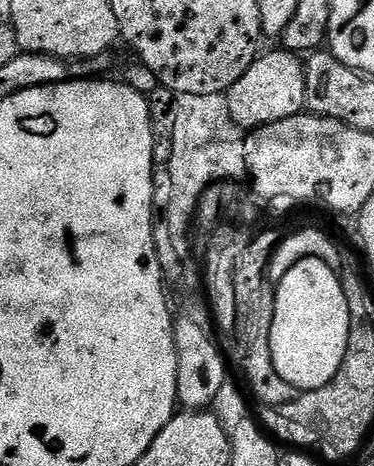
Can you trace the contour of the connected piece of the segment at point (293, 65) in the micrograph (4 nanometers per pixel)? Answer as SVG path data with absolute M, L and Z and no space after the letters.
M285 49L277 50L267 55L266 52L259 54L248 73L244 73L244 77L240 77L240 81L236 81L236 85L232 85L232 89L225 94L232 117L243 129L267 127L270 123L303 114L306 105L306 68L303 60Z

